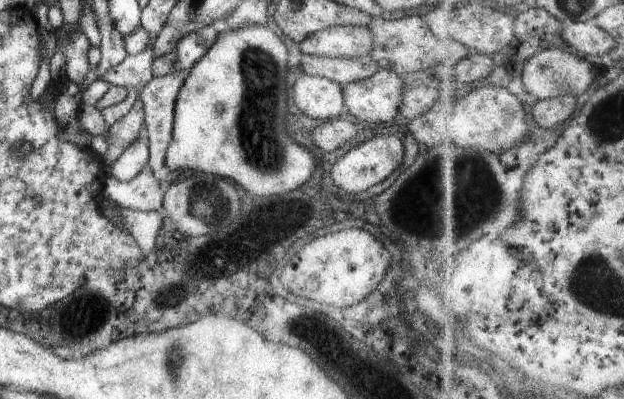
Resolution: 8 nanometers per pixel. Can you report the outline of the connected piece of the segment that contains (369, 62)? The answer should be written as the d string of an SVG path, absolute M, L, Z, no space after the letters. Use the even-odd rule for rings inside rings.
M369 54L352 58L302 55L301 67L305 74L327 78L340 85L361 81L380 68Z

